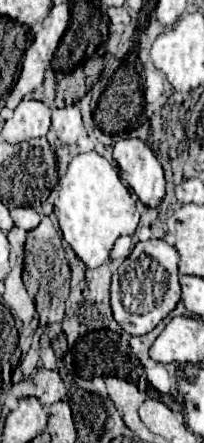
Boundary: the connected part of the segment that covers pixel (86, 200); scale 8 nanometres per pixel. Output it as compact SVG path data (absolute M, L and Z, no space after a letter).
M98 152L78 154L70 164L62 180L60 198L54 204L54 214L58 218L64 240L72 246L76 256L86 264L86 268L102 266L114 240L124 234L132 235L137 229L142 210L136 208L128 188L122 184L116 168Z

